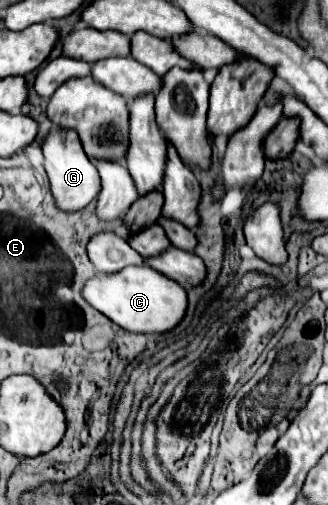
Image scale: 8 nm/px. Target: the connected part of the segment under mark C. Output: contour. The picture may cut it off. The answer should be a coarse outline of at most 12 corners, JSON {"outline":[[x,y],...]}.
{"outline":[[150,266],[94,274],[84,300],[130,332],[166,332],[186,290]]}

